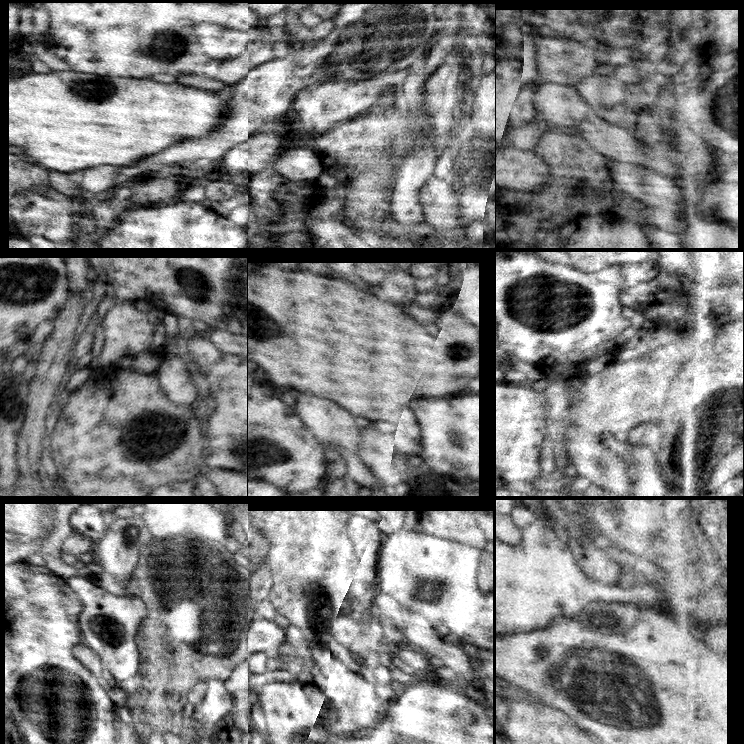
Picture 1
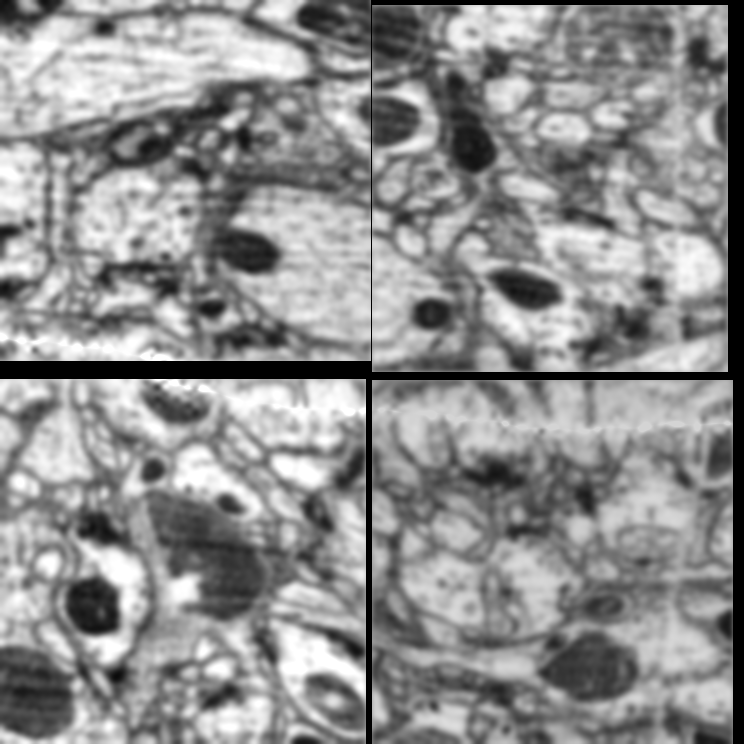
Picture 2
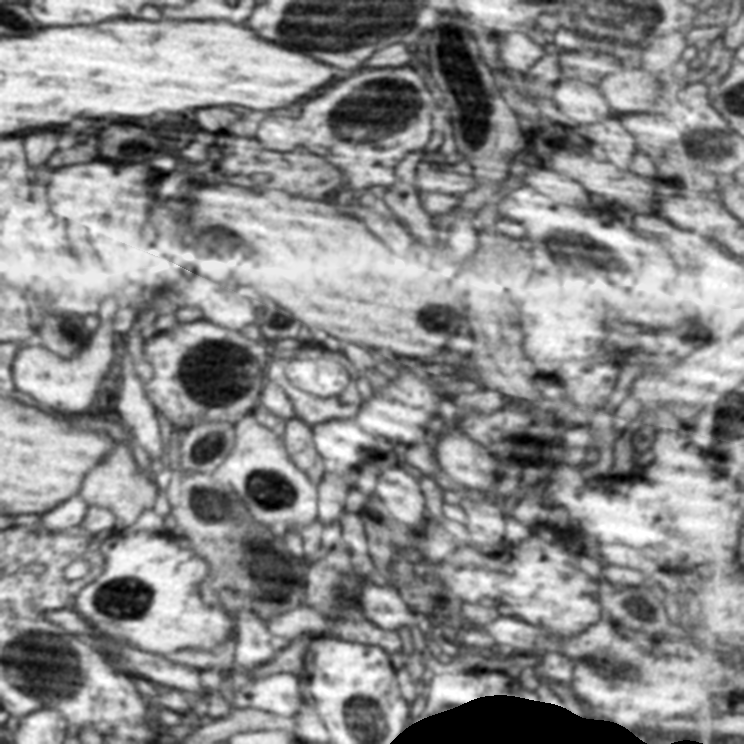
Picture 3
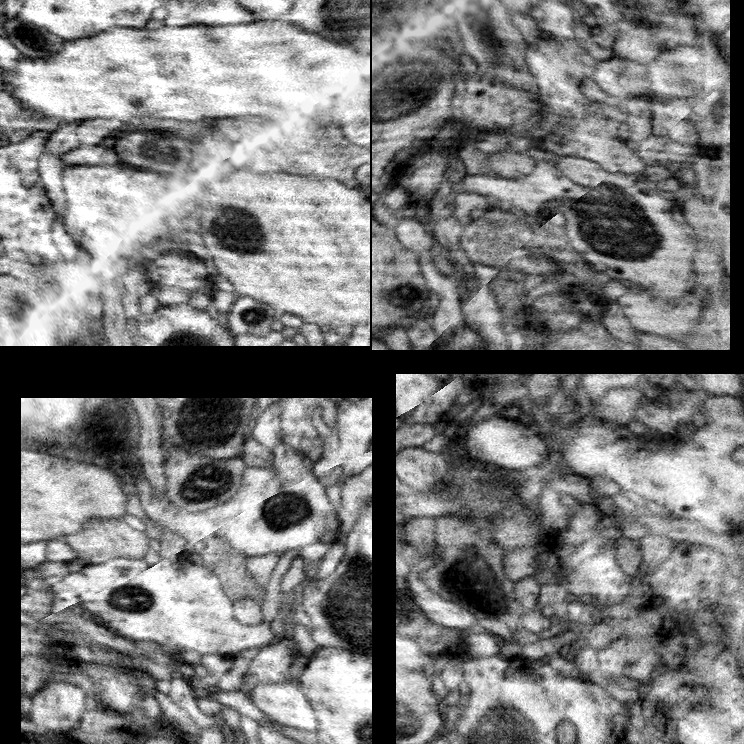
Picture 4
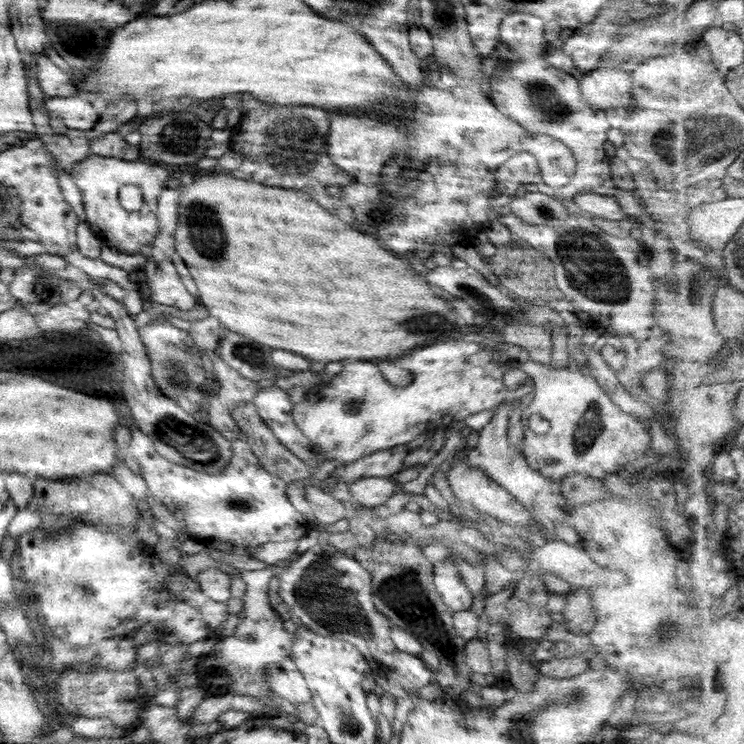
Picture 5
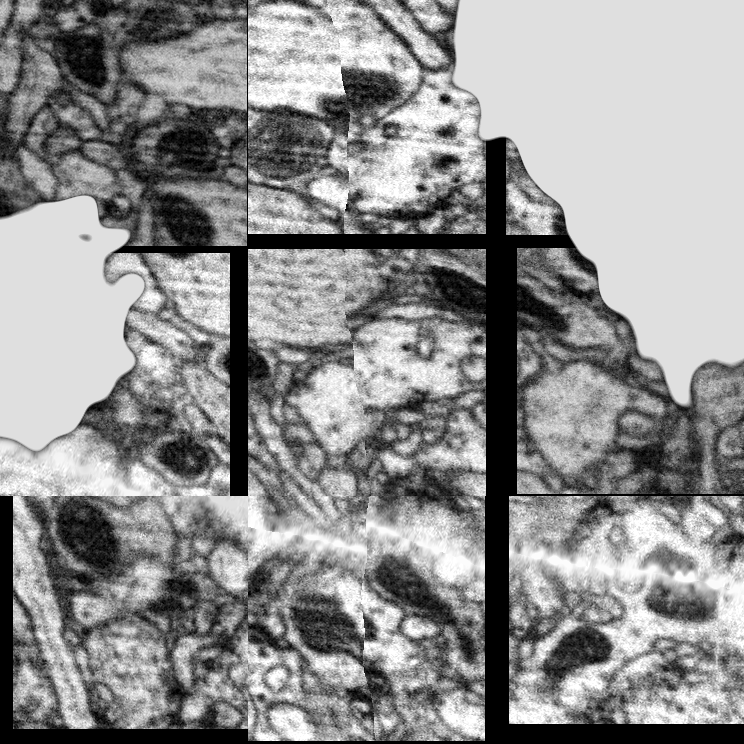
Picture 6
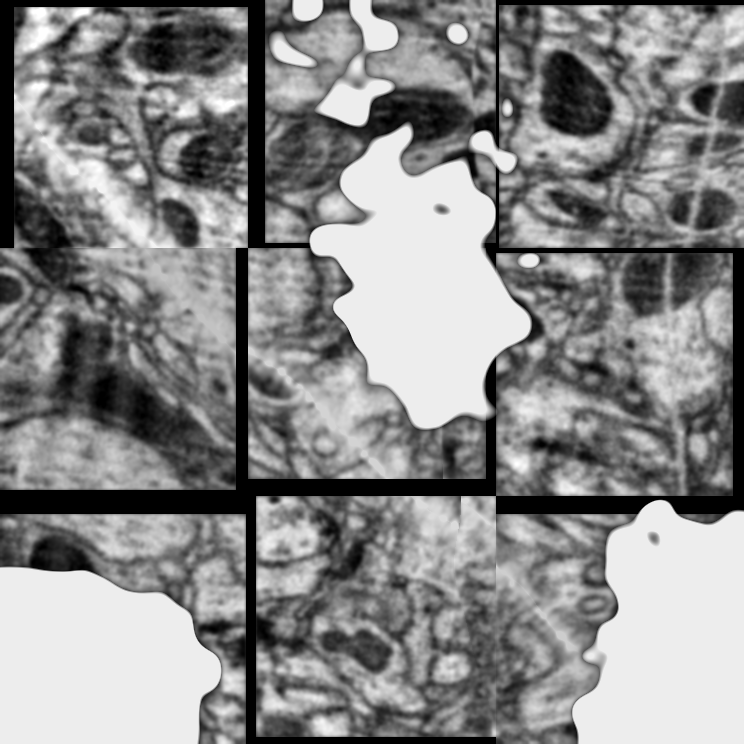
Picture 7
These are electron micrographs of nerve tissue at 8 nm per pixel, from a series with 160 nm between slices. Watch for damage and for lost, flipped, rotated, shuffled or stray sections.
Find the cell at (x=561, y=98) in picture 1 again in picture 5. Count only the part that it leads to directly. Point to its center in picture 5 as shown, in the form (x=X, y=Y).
(x=605, y=89)

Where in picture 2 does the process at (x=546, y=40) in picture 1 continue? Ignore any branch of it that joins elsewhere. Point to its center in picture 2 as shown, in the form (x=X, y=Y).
(x=574, y=94)

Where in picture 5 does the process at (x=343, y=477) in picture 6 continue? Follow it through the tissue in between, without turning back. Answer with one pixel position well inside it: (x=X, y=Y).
(x=367, y=492)

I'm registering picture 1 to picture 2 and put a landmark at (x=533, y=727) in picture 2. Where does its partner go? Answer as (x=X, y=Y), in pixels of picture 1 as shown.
(x=515, y=725)

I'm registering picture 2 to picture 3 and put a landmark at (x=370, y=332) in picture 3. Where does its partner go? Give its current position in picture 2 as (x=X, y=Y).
(x=354, y=321)

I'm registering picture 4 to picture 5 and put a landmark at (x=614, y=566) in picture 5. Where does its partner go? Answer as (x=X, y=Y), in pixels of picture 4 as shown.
(x=684, y=514)

